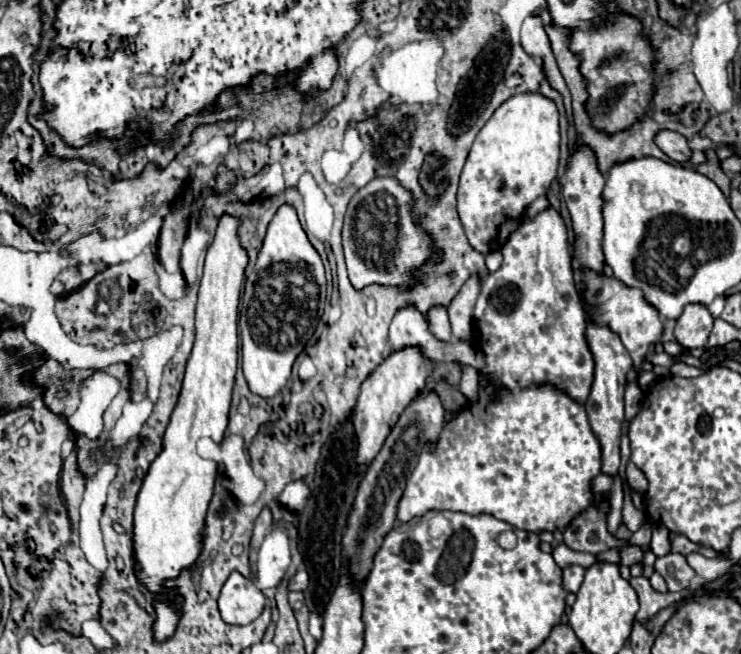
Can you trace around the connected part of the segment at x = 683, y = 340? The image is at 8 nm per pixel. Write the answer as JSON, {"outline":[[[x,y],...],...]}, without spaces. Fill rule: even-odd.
{"outline":[[[688,304],[682,316],[676,320],[674,336],[682,348],[704,348],[708,342],[708,334],[712,330],[712,316],[708,308],[700,304]]]}

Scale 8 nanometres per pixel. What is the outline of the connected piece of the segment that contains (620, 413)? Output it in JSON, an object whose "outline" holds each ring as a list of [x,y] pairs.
{"outline":[[[590,318],[586,320],[586,340],[588,340],[590,352],[594,356],[594,364],[596,364],[592,392],[586,400],[586,412],[590,418],[592,430],[596,432],[600,444],[602,444],[604,472],[616,476],[616,472],[620,468],[620,434],[622,434],[622,422],[624,422],[626,372],[632,368],[632,358],[616,332],[612,332],[608,326],[594,324]]]}

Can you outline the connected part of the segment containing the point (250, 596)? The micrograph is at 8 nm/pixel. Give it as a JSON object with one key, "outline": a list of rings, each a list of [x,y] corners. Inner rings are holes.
{"outline":[[[240,572],[230,574],[218,598],[218,608],[226,624],[250,624],[262,614],[264,604],[266,596]]]}

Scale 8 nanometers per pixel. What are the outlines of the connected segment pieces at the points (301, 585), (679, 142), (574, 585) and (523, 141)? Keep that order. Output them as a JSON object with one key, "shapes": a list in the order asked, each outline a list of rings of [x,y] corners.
{"shapes":[[[[306,570],[296,572],[296,576],[288,584],[290,590],[306,590],[306,586],[308,586],[308,572]]],[[[662,130],[658,132],[656,136],[656,144],[658,148],[670,156],[674,162],[680,162],[680,164],[686,164],[690,162],[690,156],[692,156],[692,148],[688,146],[688,140],[678,134],[678,132],[670,132],[670,130]]],[[[568,566],[564,568],[564,588],[568,592],[576,592],[584,580],[584,568],[582,566]]],[[[518,94],[492,114],[472,144],[458,186],[458,214],[474,250],[488,254],[506,244],[528,204],[546,194],[556,178],[558,152],[558,110],[552,100],[540,94]]]]}

